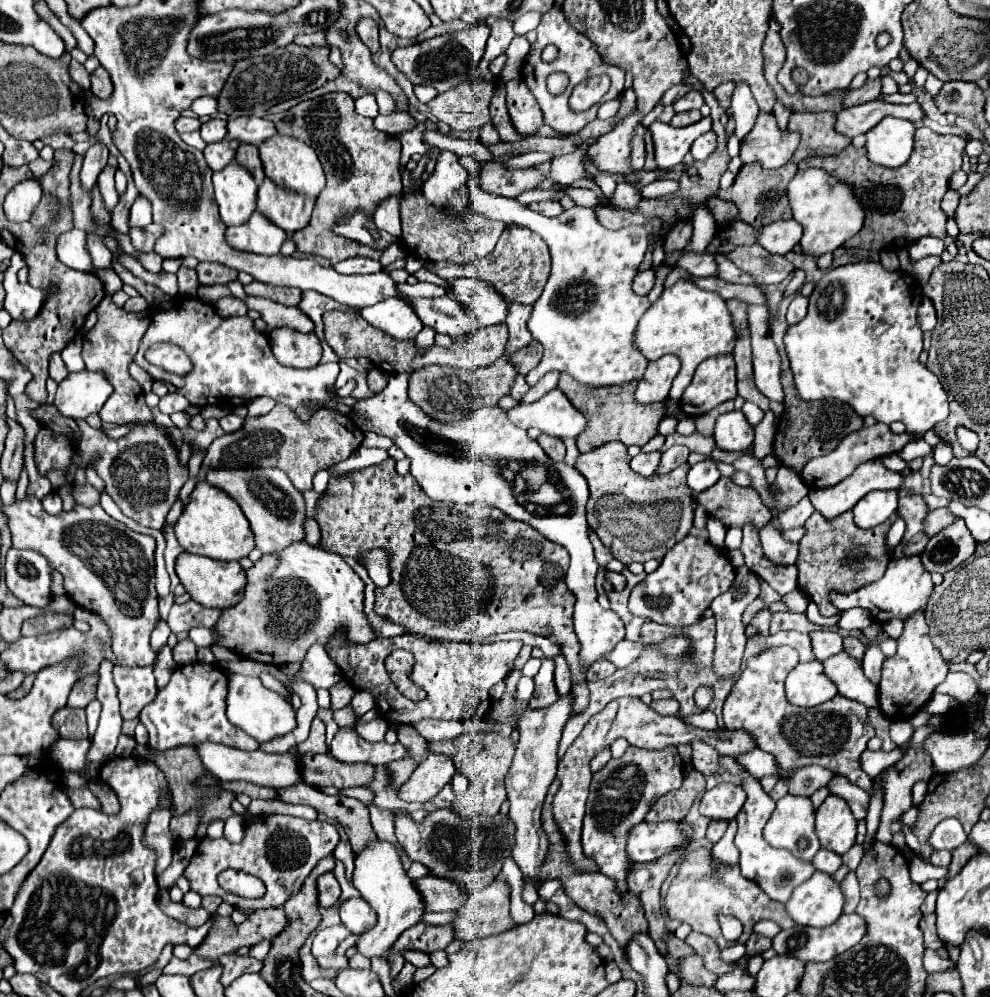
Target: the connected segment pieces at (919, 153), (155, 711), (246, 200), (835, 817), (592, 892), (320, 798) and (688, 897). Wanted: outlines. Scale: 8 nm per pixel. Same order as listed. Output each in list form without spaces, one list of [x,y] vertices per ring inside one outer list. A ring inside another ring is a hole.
[[[918,128],[914,136],[914,152],[904,166],[884,168],[876,166],[866,158],[864,148],[854,148],[852,144],[836,156],[826,158],[804,158],[798,170],[822,168],[832,176],[838,176],[844,184],[852,186],[866,210],[864,228],[852,236],[844,248],[846,250],[896,250],[914,244],[922,236],[946,238],[946,218],[940,202],[948,190],[950,176],[962,166],[962,150],[966,138],[942,136],[930,128]]]
[[[192,662],[178,666],[172,672],[168,686],[158,692],[154,704],[144,706],[144,712],[140,712],[140,722],[148,730],[148,746],[164,752],[168,748],[178,746],[220,742],[232,748],[240,748],[244,752],[256,750],[258,742],[228,722],[224,704],[226,696],[228,696],[228,678],[216,664]]]
[[[232,162],[224,170],[214,172],[214,194],[220,208],[220,218],[226,226],[240,226],[248,222],[256,210],[256,182],[252,174],[240,164]]]
[[[828,796],[816,810],[816,836],[822,848],[836,854],[846,854],[856,842],[856,818],[846,800]]]
[[[558,780],[552,782],[550,790],[548,790],[548,796],[546,796],[546,802],[544,802],[544,810],[542,810],[542,828],[548,836],[548,856],[546,856],[546,862],[540,866],[540,880],[560,880],[562,882],[562,888],[564,892],[586,912],[590,914],[598,914],[600,918],[604,918],[610,934],[616,938],[618,946],[624,950],[626,954],[626,948],[628,948],[628,940],[632,936],[636,936],[638,932],[648,932],[648,920],[644,918],[644,910],[640,906],[640,900],[636,896],[632,896],[632,892],[616,892],[616,884],[612,884],[612,880],[608,880],[604,874],[586,874],[586,872],[574,872],[566,862],[564,862],[564,838],[552,818],[552,812],[550,812],[550,802],[552,802],[552,796],[556,794],[558,790]]]
[[[296,784],[286,790],[278,790],[280,800],[292,802],[292,804],[308,804],[316,808],[318,812],[326,814],[328,818],[336,820],[346,828],[346,834],[350,838],[354,854],[358,854],[370,840],[372,840],[372,826],[368,820],[368,808],[346,796],[328,796],[320,792],[318,788],[312,788],[308,784]]]
[[[694,848],[686,854],[686,858],[680,864],[680,872],[674,878],[672,886],[668,888],[668,894],[664,898],[664,908],[670,918],[676,918],[680,922],[686,922],[692,926],[694,932],[710,936],[720,948],[728,948],[730,942],[724,940],[718,924],[718,914],[732,914],[744,924],[742,936],[736,940],[738,944],[746,944],[746,940],[752,934],[752,926],[760,920],[772,920],[780,928],[792,928],[794,920],[786,914],[784,904],[768,898],[752,880],[746,880],[740,874],[740,868],[720,864],[708,848]]]

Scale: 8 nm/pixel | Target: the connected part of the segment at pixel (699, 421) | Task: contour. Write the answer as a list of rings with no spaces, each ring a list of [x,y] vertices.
[[[728,400],[724,404],[718,404],[716,408],[712,408],[712,412],[704,412],[700,416],[694,416],[694,424],[696,424],[696,430],[702,434],[702,436],[712,436],[714,434],[714,424],[716,424],[716,418],[724,412],[730,412],[734,410],[734,400]]]

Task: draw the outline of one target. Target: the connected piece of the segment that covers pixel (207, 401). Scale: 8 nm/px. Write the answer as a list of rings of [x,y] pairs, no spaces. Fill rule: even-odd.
[[[178,298],[173,309],[156,310],[134,360],[154,380],[166,384],[170,392],[180,392],[182,396],[186,396],[192,406],[204,408],[216,404],[238,408],[250,404],[258,396],[270,396],[276,402],[290,406],[296,418],[304,422],[308,422],[322,404],[334,400],[330,388],[334,386],[338,376],[336,362],[318,364],[304,370],[280,364],[272,354],[268,336],[264,340],[264,334],[254,328],[248,316],[222,318],[214,312],[210,304],[200,302],[198,298]],[[162,342],[176,344],[188,354],[188,358],[192,360],[192,372],[188,372],[188,376],[170,376],[170,372],[154,368],[154,364],[148,364],[148,360],[144,360],[144,352],[148,352],[148,348],[152,348],[154,344]]]

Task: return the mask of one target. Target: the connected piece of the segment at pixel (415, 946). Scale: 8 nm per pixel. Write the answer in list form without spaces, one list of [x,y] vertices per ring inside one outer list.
[[[426,922],[414,924],[410,930],[404,930],[402,936],[392,946],[392,952],[387,957],[389,964],[392,964],[392,978],[400,974],[400,968],[404,964],[402,950],[420,950],[431,954],[436,950],[444,950],[454,940],[454,926],[432,926]]]

